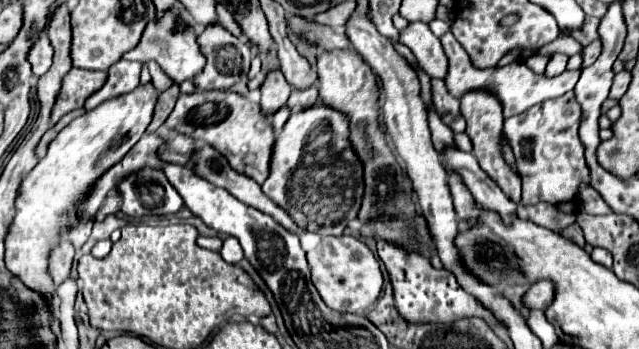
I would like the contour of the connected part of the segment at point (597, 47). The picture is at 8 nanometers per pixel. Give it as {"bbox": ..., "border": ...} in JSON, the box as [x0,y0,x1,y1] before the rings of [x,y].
{"bbox":[583,40,601,68],"border":[[[599,40],[591,42],[589,46],[585,46],[585,48],[583,48],[583,68],[585,68],[585,66],[591,66],[591,64],[597,60],[599,52],[601,52],[601,42],[599,42]]]}

